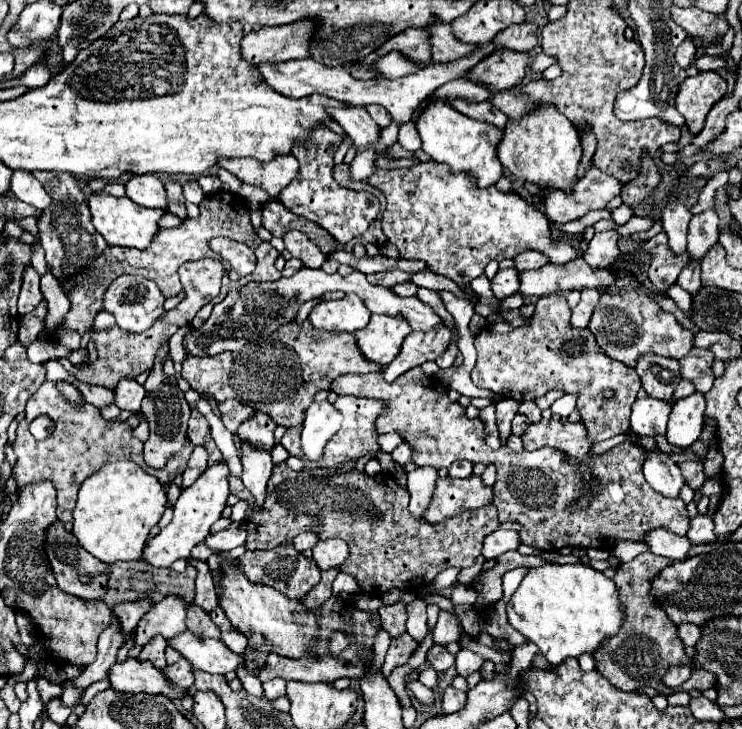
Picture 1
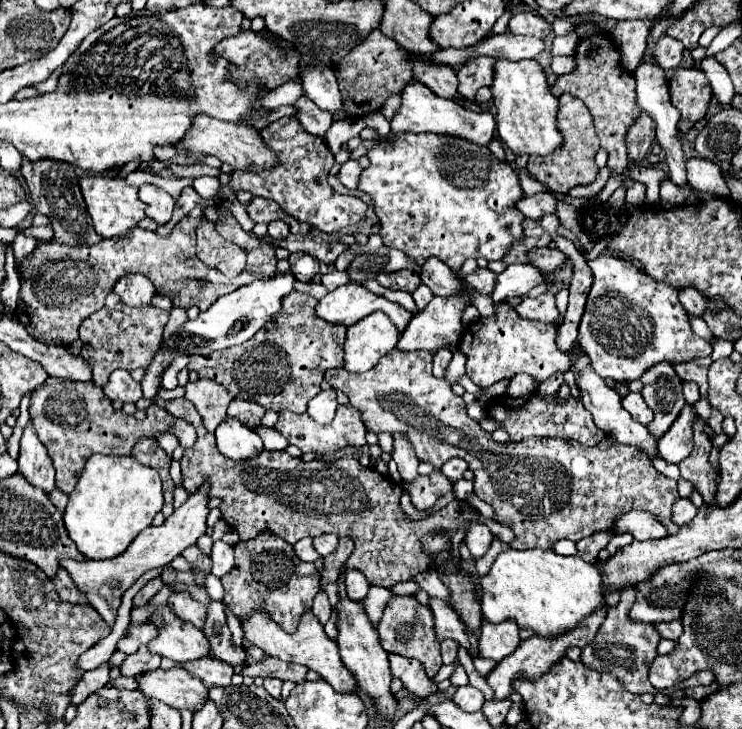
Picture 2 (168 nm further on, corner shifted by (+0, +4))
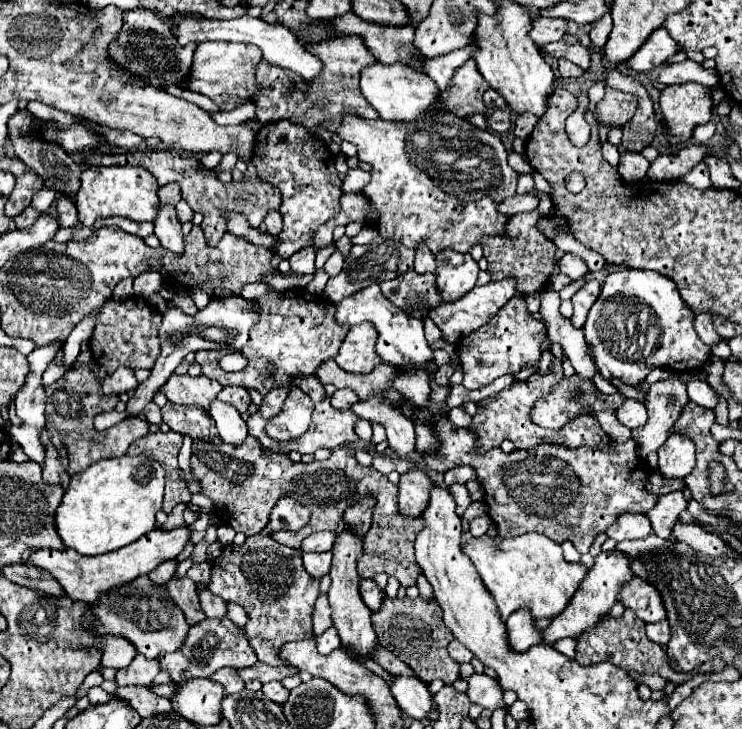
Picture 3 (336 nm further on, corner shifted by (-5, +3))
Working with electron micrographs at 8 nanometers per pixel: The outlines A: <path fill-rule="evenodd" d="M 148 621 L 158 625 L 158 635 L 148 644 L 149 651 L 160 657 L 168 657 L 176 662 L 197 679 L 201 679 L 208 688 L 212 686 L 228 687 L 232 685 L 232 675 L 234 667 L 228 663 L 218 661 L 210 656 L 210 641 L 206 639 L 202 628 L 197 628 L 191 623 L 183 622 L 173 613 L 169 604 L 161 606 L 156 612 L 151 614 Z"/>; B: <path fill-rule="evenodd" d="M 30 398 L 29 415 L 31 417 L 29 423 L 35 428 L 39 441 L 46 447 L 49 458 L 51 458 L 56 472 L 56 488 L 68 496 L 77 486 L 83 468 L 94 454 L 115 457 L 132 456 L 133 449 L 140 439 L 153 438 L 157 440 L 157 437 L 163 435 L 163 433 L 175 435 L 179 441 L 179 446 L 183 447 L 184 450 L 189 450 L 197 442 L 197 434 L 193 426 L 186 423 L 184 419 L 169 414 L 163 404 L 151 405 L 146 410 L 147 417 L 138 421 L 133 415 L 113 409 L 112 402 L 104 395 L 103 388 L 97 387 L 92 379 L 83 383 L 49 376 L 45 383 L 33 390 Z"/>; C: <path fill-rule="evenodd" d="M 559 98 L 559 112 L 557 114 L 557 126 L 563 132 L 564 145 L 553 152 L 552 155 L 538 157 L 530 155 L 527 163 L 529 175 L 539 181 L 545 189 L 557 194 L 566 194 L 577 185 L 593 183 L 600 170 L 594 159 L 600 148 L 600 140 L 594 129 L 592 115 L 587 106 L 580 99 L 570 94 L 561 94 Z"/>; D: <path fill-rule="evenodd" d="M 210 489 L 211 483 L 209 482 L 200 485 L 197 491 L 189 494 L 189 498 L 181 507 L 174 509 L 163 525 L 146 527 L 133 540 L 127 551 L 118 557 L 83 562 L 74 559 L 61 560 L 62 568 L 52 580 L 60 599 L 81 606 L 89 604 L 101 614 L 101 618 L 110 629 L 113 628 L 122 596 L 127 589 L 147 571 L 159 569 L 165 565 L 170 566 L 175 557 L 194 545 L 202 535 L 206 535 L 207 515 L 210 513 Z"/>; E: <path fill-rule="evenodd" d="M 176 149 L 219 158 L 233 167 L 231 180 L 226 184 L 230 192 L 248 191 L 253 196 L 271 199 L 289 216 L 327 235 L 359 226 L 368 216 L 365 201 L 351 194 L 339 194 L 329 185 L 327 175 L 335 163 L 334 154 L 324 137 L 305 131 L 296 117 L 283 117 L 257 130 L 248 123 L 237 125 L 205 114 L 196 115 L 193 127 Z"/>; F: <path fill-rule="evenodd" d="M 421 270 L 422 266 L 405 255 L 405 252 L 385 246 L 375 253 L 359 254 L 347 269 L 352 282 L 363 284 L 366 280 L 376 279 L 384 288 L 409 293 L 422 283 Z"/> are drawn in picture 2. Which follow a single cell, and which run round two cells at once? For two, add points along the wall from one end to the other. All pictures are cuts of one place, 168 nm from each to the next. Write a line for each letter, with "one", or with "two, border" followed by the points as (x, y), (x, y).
A: two, border (209, 656), (188, 659), (178, 664)
B: one
C: one
D: two, border (62, 568), (67, 571), (76, 586), (84, 592), (88, 603)
E: two, border (260, 130), (261, 137), (277, 159), (275, 166), (260, 171), (247, 169), (233, 170)
F: two, border (419, 273), (412, 269), (382, 271), (376, 278)

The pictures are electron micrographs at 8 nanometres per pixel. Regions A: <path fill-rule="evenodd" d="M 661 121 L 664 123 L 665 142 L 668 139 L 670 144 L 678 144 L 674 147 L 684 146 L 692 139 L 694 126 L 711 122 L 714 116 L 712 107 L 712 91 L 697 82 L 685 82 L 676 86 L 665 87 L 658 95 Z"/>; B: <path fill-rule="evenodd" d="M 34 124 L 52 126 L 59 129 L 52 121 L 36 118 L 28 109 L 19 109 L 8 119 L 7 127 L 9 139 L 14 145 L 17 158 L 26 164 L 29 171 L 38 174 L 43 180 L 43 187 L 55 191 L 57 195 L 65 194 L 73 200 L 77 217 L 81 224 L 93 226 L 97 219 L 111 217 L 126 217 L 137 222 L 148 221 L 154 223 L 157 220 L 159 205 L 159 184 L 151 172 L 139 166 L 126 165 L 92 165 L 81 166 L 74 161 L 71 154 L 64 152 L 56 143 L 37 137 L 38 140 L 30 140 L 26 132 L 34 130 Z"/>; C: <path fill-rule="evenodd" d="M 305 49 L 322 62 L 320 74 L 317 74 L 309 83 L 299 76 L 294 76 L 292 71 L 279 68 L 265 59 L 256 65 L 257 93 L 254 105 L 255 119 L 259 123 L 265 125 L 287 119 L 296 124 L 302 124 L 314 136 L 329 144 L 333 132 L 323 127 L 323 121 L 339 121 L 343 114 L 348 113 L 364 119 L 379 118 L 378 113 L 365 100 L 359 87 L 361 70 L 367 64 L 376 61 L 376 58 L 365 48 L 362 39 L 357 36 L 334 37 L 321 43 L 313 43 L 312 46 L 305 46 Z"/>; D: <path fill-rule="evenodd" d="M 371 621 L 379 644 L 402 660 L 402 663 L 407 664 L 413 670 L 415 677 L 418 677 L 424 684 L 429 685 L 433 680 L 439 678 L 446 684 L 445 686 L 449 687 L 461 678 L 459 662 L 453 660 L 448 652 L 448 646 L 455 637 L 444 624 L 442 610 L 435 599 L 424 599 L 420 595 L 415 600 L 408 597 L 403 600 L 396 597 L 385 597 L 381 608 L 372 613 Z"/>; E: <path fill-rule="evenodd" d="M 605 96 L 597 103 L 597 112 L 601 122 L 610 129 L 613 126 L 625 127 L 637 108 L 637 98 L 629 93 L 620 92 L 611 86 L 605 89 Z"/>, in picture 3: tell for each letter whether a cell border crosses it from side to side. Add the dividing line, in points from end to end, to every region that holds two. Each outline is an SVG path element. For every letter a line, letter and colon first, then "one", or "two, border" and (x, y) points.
A: one
B: two, border (84, 167), (79, 175), (79, 186), (72, 199)
C: one
D: one
E: one

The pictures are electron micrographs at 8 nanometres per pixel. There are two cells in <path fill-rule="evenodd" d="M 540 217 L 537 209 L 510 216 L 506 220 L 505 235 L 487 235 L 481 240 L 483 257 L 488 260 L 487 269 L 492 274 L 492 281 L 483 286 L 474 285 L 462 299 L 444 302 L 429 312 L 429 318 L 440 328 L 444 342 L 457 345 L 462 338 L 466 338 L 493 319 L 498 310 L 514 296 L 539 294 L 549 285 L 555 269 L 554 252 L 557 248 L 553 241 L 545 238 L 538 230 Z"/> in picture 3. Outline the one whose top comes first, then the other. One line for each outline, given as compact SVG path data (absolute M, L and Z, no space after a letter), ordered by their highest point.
M539 210L523 212L510 216L506 220L505 235L487 235L481 240L483 257L488 260L488 271L492 274L492 281L513 278L518 295L530 296L539 294L549 285L549 280L555 269L554 252L557 248L553 241L548 240L538 230Z
M513 278L491 281L483 286L474 285L474 288L468 294L462 296L462 299L450 303L444 302L441 306L430 311L429 318L434 320L434 324L440 328L444 342L457 345L462 338L466 338L471 332L475 332L478 328L487 324L490 319L493 319L498 310L516 295L518 295L518 291Z

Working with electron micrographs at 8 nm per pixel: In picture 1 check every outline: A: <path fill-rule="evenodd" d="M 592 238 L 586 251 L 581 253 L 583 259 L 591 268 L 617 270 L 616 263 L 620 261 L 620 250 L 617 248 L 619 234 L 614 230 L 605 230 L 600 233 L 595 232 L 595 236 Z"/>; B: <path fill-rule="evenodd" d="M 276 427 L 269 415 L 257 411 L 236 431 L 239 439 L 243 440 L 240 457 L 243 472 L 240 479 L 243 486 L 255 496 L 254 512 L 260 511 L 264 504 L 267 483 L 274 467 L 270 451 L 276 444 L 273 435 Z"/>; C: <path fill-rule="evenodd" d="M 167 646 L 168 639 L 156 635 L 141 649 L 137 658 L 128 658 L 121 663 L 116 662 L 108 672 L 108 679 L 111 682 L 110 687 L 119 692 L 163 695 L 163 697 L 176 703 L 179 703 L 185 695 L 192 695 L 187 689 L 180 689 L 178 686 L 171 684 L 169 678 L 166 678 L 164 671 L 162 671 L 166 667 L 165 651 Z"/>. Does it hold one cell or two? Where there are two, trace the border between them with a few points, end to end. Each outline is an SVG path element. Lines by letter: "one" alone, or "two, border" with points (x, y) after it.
A: one
B: two, border (243, 440), (246, 439), (256, 447), (269, 451)
C: two, border (135, 658), (150, 662), (161, 670)

